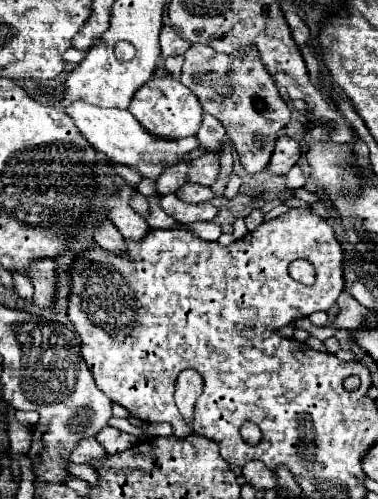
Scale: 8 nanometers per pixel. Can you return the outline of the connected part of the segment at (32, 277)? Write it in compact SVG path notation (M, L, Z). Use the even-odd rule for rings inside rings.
M50 258L34 260L26 268L28 280L34 286L34 302L40 308L52 308L54 306L54 286L56 286L56 262Z

